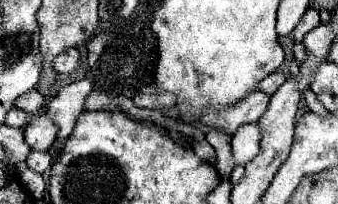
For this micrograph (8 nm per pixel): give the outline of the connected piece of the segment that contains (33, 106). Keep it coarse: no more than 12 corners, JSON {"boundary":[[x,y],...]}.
{"boundary":[[40,91],[20,95],[16,107],[26,113],[38,113],[44,105]]}

